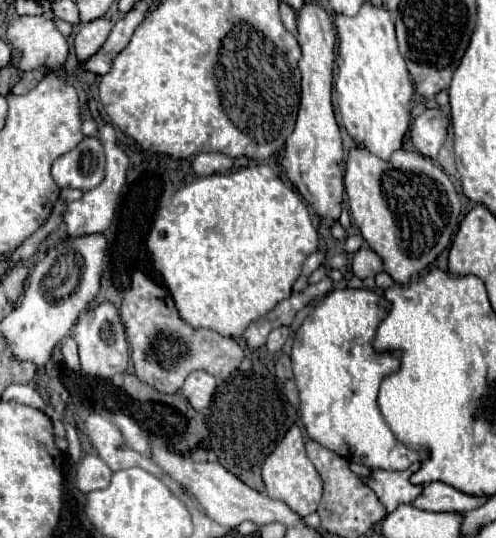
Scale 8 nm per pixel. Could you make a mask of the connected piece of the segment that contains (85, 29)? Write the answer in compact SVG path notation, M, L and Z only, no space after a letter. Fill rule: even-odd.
M97 18L87 24L81 24L81 28L75 36L75 42L73 42L77 60L85 62L89 56L93 56L107 40L111 28L113 28L113 24L107 18Z

